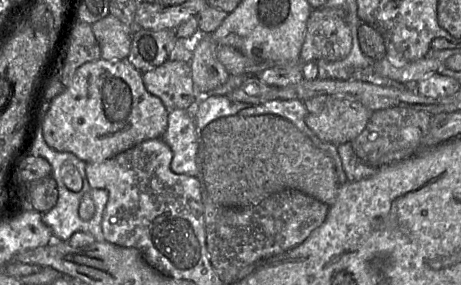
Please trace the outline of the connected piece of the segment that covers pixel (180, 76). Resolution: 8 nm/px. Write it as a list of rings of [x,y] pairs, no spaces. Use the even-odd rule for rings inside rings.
[[[167,60],[162,65],[142,74],[145,88],[158,97],[168,110],[192,111],[201,96],[198,95],[190,63]]]

